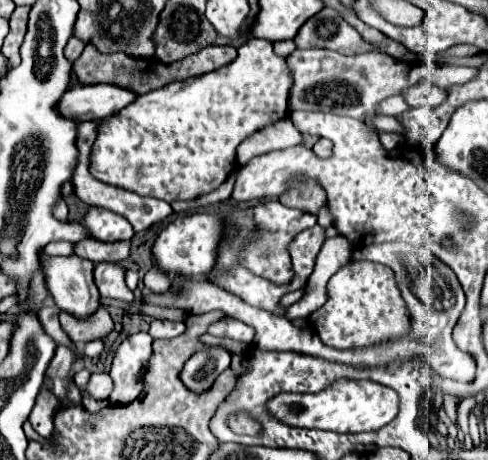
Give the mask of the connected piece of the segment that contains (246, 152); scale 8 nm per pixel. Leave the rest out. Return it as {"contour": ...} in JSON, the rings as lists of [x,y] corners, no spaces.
{"contour":[[[283,117],[273,125],[267,125],[265,129],[255,131],[249,135],[239,147],[237,147],[237,161],[239,165],[245,165],[255,155],[263,155],[275,149],[285,149],[299,145],[303,141],[303,135],[293,125],[291,117]]]}

